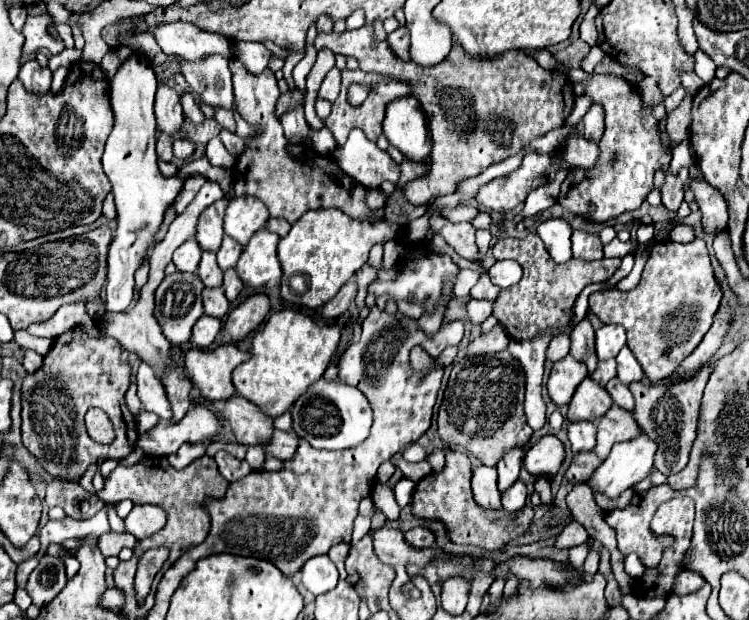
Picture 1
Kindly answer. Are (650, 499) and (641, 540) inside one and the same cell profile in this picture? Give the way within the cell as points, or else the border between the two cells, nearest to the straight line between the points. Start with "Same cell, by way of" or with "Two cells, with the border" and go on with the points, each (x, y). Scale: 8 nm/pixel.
Same cell, by way of (636, 538)

